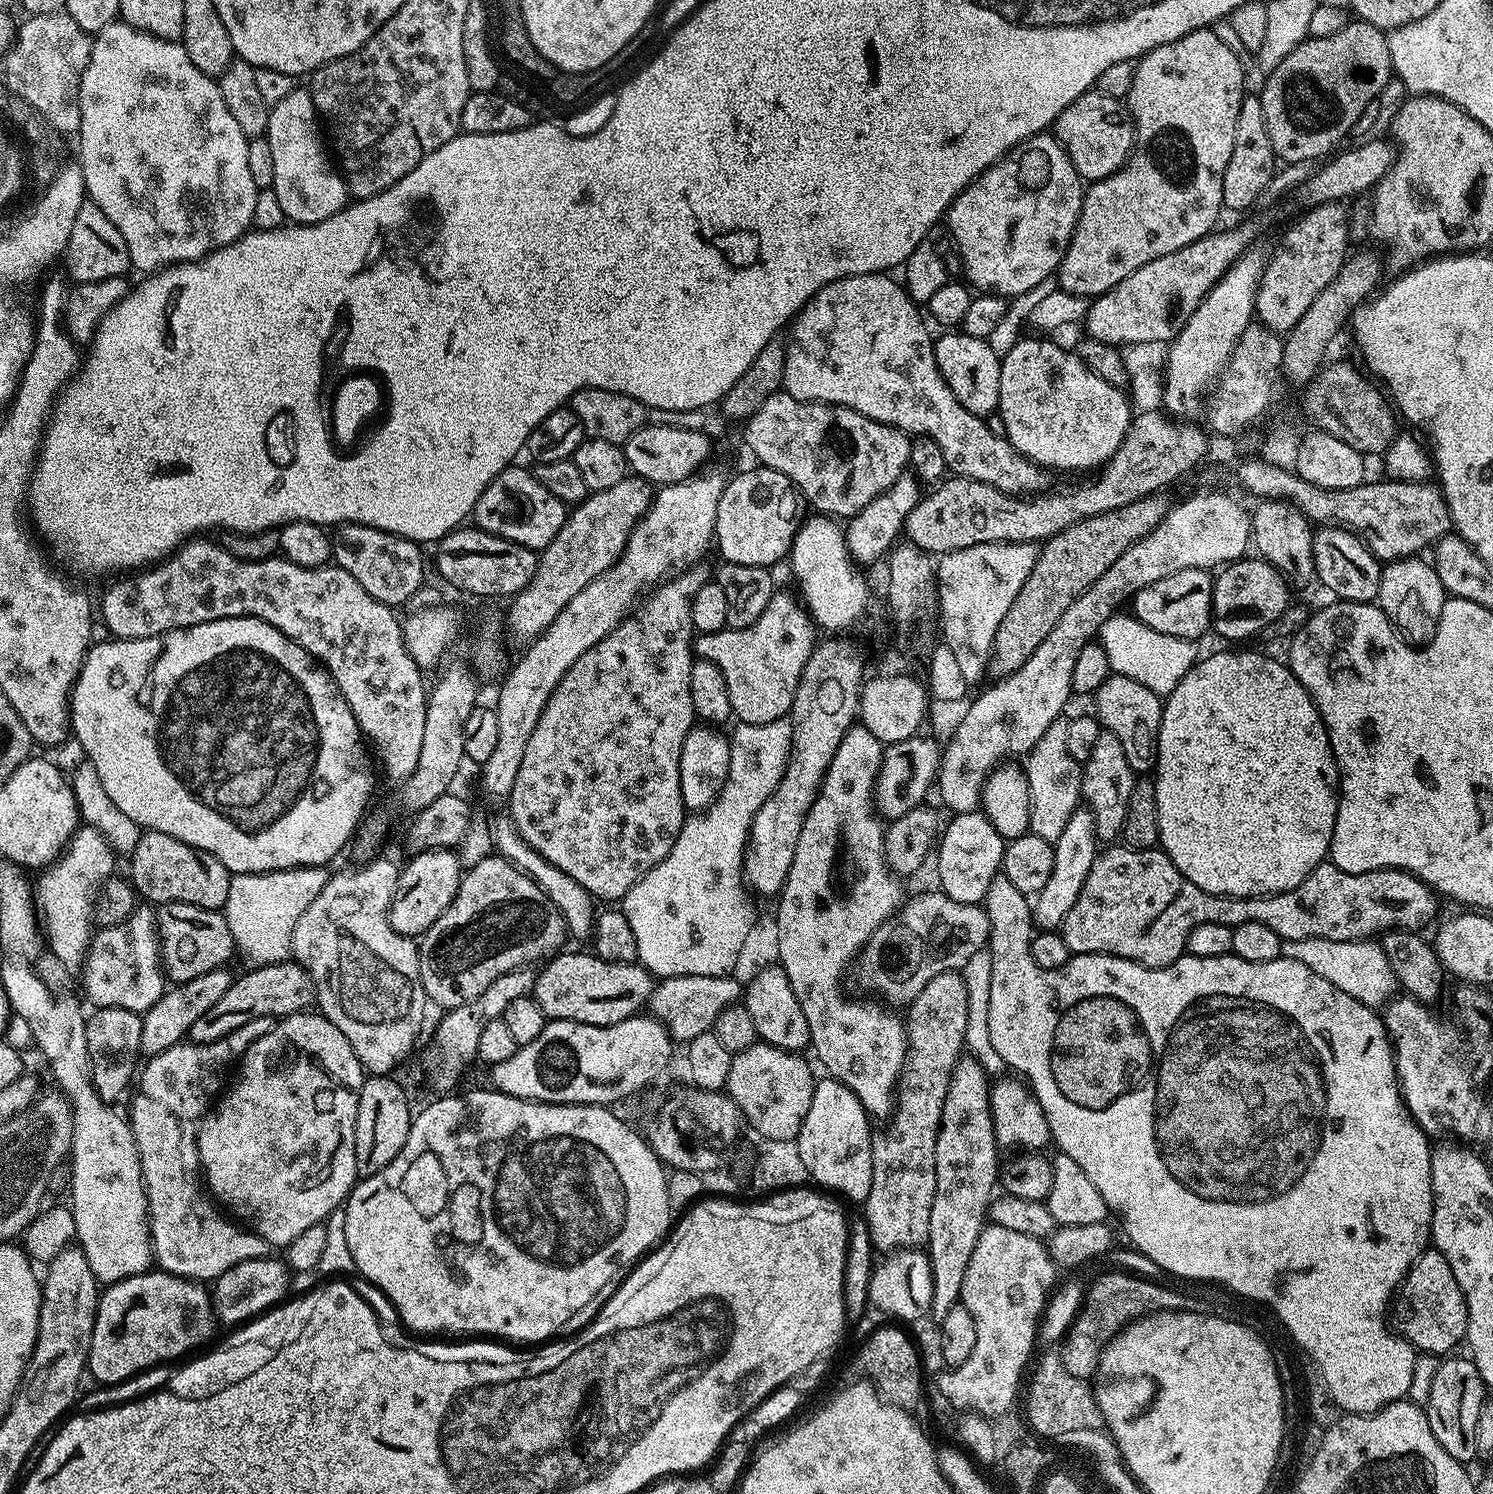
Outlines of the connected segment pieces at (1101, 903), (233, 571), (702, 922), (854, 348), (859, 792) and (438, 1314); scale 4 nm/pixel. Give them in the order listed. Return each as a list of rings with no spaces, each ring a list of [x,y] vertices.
[[[1116,846],[1105,847],[1108,849],[1105,852],[1103,849],[1097,855],[1094,866],[1090,866],[1090,874],[1086,874],[1086,882],[1082,882],[1082,894],[1078,894],[1078,902],[1074,902],[1074,906],[1070,906],[1070,910],[1066,914],[1062,925],[1062,935],[1069,953],[1083,954],[1085,956],[1102,956],[1107,954],[1109,956],[1117,956],[1123,960],[1133,960],[1136,964],[1144,964],[1147,968],[1164,968],[1167,964],[1173,964],[1178,957],[1185,955],[1188,939],[1190,938],[1190,930],[1194,930],[1194,926],[1202,926],[1202,922],[1218,922],[1222,926],[1231,929],[1237,928],[1242,922],[1263,922],[1265,926],[1270,926],[1270,930],[1274,930],[1274,934],[1280,936],[1281,941],[1301,940],[1302,938],[1330,938],[1334,942],[1350,942],[1351,940],[1376,938],[1383,933],[1392,931],[1394,928],[1424,930],[1424,927],[1436,916],[1437,893],[1433,892],[1428,885],[1422,883],[1416,876],[1412,876],[1408,872],[1403,872],[1397,868],[1383,868],[1382,870],[1374,870],[1366,874],[1346,874],[1342,870],[1338,870],[1338,866],[1334,866],[1331,862],[1325,862],[1319,864],[1299,886],[1289,892],[1280,892],[1276,896],[1219,896],[1194,886],[1194,882],[1190,882],[1190,878],[1182,875],[1178,870],[1178,866],[1174,866],[1174,862],[1159,847],[1147,848],[1141,852],[1137,852],[1136,849],[1127,846],[1119,846],[1120,848],[1112,847]]]
[[[193,538],[181,544],[171,556],[161,560],[160,563],[137,571],[135,574],[124,574],[113,579],[111,581],[113,584],[105,590],[100,604],[98,600],[98,616],[104,619],[105,626],[112,631],[109,633],[117,640],[141,640],[151,636],[160,636],[163,632],[173,632],[176,628],[189,628],[198,626],[202,622],[214,622],[222,618],[238,618],[239,616],[258,618],[262,622],[274,626],[283,636],[290,638],[298,646],[302,646],[302,650],[306,650],[312,655],[313,661],[319,662],[332,675],[332,681],[336,683],[342,698],[350,706],[360,731],[374,745],[374,752],[378,760],[378,755],[380,755],[380,760],[384,763],[385,774],[390,779],[396,780],[395,782],[403,782],[410,774],[414,774],[414,768],[418,766],[419,755],[422,754],[422,734],[426,731],[426,706],[428,705],[429,689],[426,684],[424,688],[425,673],[416,665],[414,658],[408,653],[408,647],[404,644],[401,617],[396,617],[392,613],[395,611],[389,605],[378,602],[378,598],[370,598],[370,594],[366,594],[366,590],[362,590],[362,586],[358,586],[358,582],[354,582],[354,578],[350,578],[350,574],[346,574],[346,570],[341,568],[335,566],[307,568],[283,558],[273,558],[262,562],[242,562],[238,558],[234,558],[234,554],[227,552],[215,539],[204,539],[208,538]]]
[[[785,718],[783,720],[775,720],[774,722],[766,722],[765,724],[737,723],[735,727],[736,729],[730,732],[732,742],[730,770],[728,771],[726,782],[718,794],[718,798],[707,810],[689,815],[687,819],[685,819],[682,830],[674,842],[670,854],[666,854],[666,858],[662,858],[662,862],[658,862],[658,866],[651,868],[650,871],[624,895],[622,901],[622,911],[626,922],[630,922],[630,930],[634,930],[636,960],[656,978],[663,978],[665,976],[689,976],[690,974],[702,974],[703,976],[729,975],[737,961],[742,942],[745,941],[746,934],[749,933],[754,921],[752,904],[748,901],[750,892],[744,883],[744,848],[748,845],[748,835],[750,834],[750,826],[754,822],[754,814],[758,814],[758,810],[762,810],[762,802],[766,802],[766,798],[770,798],[770,794],[774,794],[774,790],[778,786],[778,782],[782,778],[782,774],[788,765],[788,755],[792,752],[792,721],[791,719]]]
[[[878,272],[847,276],[822,286],[822,290],[809,298],[808,305],[791,321],[792,333],[786,336],[783,391],[789,392],[795,400],[841,404],[866,418],[900,428],[913,437],[929,436],[938,442],[949,473],[986,482],[986,486],[994,486],[1011,496],[1045,491],[1045,469],[1027,460],[1008,438],[996,437],[987,429],[986,419],[970,414],[970,410],[954,398],[938,370],[934,336],[924,325],[921,309],[908,296],[903,283],[896,281],[895,284],[890,277]]]
[[[854,726],[844,735],[842,742],[838,742],[838,750],[834,750],[834,758],[826,770],[818,798],[814,802],[814,806],[810,806],[810,814],[806,814],[806,822],[802,826],[802,834],[798,834],[798,850],[794,850],[794,862],[790,866],[790,874],[786,878],[784,888],[778,897],[780,905],[774,910],[774,917],[778,924],[778,954],[780,955],[778,963],[782,970],[786,970],[786,978],[790,978],[790,987],[794,990],[794,998],[798,998],[798,1006],[802,1006],[802,1014],[806,1014],[806,1026],[810,1026],[811,1051],[816,1051],[816,1056],[820,1059],[821,1066],[828,1071],[825,1073],[831,1079],[842,1082],[842,1086],[852,1090],[858,1098],[858,1102],[862,1104],[869,1117],[872,1118],[876,1118],[876,1116],[891,1117],[896,1098],[896,1086],[900,1083],[900,1071],[904,1069],[904,1056],[908,1053],[908,1030],[901,1013],[900,1016],[896,1013],[899,1011],[893,1010],[875,999],[872,999],[873,1001],[847,1000],[844,997],[843,990],[840,989],[840,979],[843,978],[844,971],[848,968],[848,963],[851,960],[853,963],[864,951],[864,944],[872,937],[874,930],[878,930],[878,926],[882,926],[882,922],[892,919],[892,913],[898,911],[900,905],[906,899],[904,888],[900,885],[903,883],[898,879],[896,873],[889,868],[884,857],[885,825],[874,807],[876,779],[880,773],[880,763],[884,757],[884,749],[885,745],[881,744],[878,738],[874,738],[874,734],[863,726]]]
[[[476,1088],[473,1092],[462,1093],[461,1096],[456,1096],[457,1094],[441,1095],[436,1098],[433,1104],[426,1105],[421,1112],[419,1109],[413,1115],[410,1134],[406,1134],[406,1146],[402,1146],[402,1150],[398,1150],[394,1162],[390,1162],[382,1170],[378,1170],[378,1174],[363,1177],[353,1188],[352,1193],[349,1194],[346,1203],[343,1205],[346,1243],[350,1246],[356,1272],[363,1279],[370,1281],[375,1288],[382,1290],[382,1294],[386,1294],[386,1298],[396,1308],[396,1314],[401,1325],[404,1323],[406,1327],[413,1328],[416,1332],[477,1332],[480,1336],[501,1336],[504,1340],[521,1340],[524,1344],[536,1344],[539,1340],[549,1339],[548,1341],[551,1341],[557,1335],[562,1322],[566,1318],[573,1317],[582,1306],[585,1306],[586,1302],[593,1298],[594,1294],[598,1293],[598,1290],[610,1281],[614,1274],[624,1272],[629,1266],[635,1265],[645,1253],[655,1249],[669,1235],[674,1224],[674,1213],[670,1206],[670,1198],[666,1198],[668,1172],[643,1135],[637,1129],[635,1132],[622,1117],[615,1116],[612,1113],[615,1111],[611,1107],[598,1104],[539,1104],[536,1100],[514,1098],[485,1088]]]

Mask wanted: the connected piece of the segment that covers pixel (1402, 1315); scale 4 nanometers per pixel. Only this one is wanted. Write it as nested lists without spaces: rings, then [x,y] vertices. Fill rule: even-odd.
[[[1426,1250],[1412,1263],[1412,1269],[1395,1293],[1394,1312],[1395,1308],[1395,1331],[1421,1353],[1448,1354],[1459,1340],[1461,1343],[1465,1339],[1468,1307],[1458,1286],[1458,1278],[1454,1278],[1454,1270],[1450,1270],[1450,1262],[1446,1262],[1441,1252]]]

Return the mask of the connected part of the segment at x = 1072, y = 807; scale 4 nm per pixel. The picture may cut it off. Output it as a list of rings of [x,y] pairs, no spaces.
[[[1055,720],[1046,734],[1038,738],[1031,752],[1027,753],[1023,761],[1024,777],[1030,786],[1030,822],[1028,827],[1031,835],[1046,838],[1055,842],[1066,822],[1070,822],[1070,814],[1081,807],[1082,778],[1084,770],[1077,760],[1070,758],[1070,749],[1066,746],[1066,726],[1068,720]]]

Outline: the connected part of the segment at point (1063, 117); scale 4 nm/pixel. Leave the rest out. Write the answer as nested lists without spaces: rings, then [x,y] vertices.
[[[1093,90],[1074,98],[1074,102],[1058,114],[1054,135],[1066,150],[1070,162],[1074,162],[1074,170],[1078,170],[1080,179],[1091,182],[1114,174],[1128,161],[1136,141],[1136,127],[1121,101],[1106,98],[1106,94]]]

